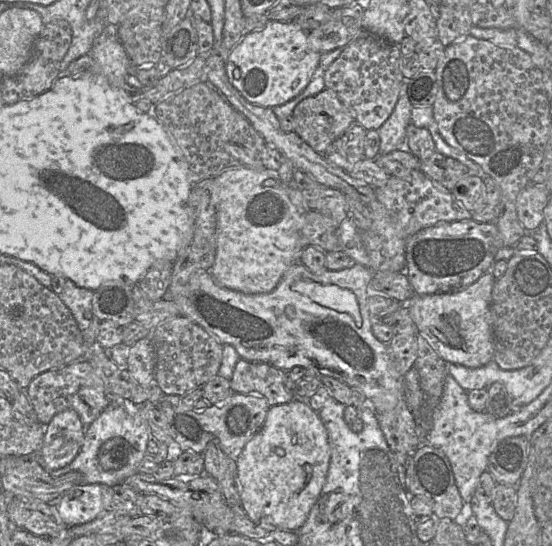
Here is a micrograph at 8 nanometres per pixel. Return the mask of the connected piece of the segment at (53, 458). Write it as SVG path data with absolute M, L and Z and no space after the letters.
M72 409L57 413L44 427L40 448L41 463L49 471L61 469L78 455L85 436L85 426Z

